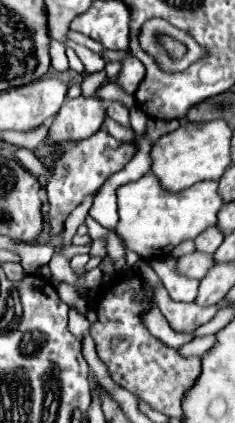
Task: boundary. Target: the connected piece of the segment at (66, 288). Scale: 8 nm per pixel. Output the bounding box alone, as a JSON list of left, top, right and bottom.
[56,281,82,305]

